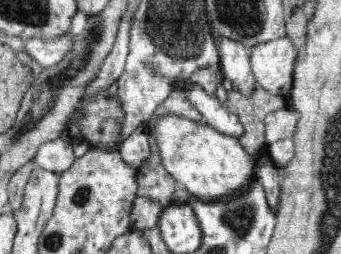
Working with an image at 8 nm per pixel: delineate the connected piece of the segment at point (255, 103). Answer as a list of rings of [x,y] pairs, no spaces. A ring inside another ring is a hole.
[[[228,87],[226,108],[234,113],[243,124],[243,135],[239,143],[251,155],[259,154],[266,147],[265,117],[271,111],[288,107],[283,96],[271,95],[268,91],[258,87],[253,95],[245,96],[235,87]]]

